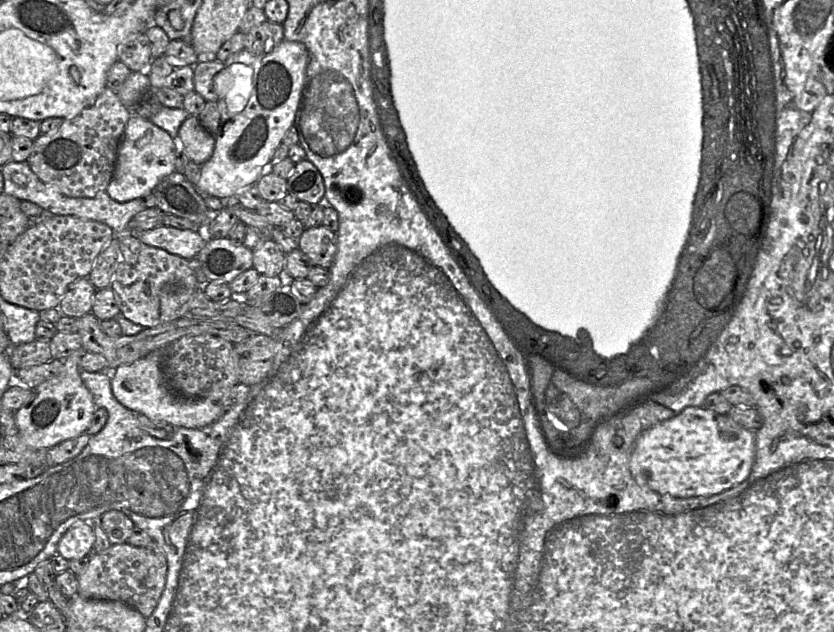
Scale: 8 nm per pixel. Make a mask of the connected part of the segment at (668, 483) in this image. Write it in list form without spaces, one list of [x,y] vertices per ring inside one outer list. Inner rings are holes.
[[[689,407],[675,414],[670,420],[644,431],[636,441],[630,471],[640,486],[678,498],[705,497],[725,492],[748,477],[755,459],[754,431],[738,425],[727,415],[703,407]]]

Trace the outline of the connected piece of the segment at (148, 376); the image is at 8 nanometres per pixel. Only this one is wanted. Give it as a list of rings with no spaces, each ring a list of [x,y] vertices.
[[[162,350],[115,369],[112,392],[126,408],[143,414],[155,421],[164,421],[175,428],[202,428],[220,419],[224,411],[218,401],[186,399],[176,394],[169,386],[162,368]]]

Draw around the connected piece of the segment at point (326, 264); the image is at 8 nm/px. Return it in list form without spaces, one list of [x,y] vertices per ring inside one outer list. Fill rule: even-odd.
[[[324,226],[305,229],[299,239],[299,249],[315,266],[330,269],[337,253],[337,233]]]

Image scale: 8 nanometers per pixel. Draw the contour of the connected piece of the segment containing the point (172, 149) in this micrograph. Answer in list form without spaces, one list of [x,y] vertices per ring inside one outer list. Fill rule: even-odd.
[[[132,113],[125,128],[125,132],[118,147],[116,165],[111,181],[105,191],[118,202],[125,202],[144,197],[152,192],[155,186],[167,175],[175,171],[176,142],[179,137],[172,138],[169,133],[156,126],[149,119]]]

